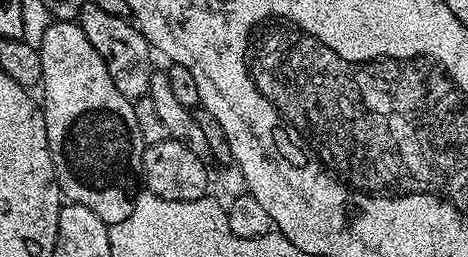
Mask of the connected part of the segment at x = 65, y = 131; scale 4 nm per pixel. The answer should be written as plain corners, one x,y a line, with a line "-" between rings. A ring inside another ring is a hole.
52,20
51,26
45,31
45,39
41,39
41,43
37,48
41,55
41,71
43,72
43,80
41,82
43,101
41,97
41,108
43,110
43,118
45,119
45,135
49,143
49,151
51,152
53,167
55,168
55,177
59,180
62,196
68,202
89,207
89,211
93,211
93,215
101,218
108,227
121,223
133,211
135,198
141,189
141,174
143,171
143,150
145,146
141,139
141,127
137,127
137,115
135,114
134,104
125,95
121,95
121,91
117,91
117,87
113,87
113,79
109,79
109,71
105,67
101,55
97,55
93,43
89,43
85,31
74,20

